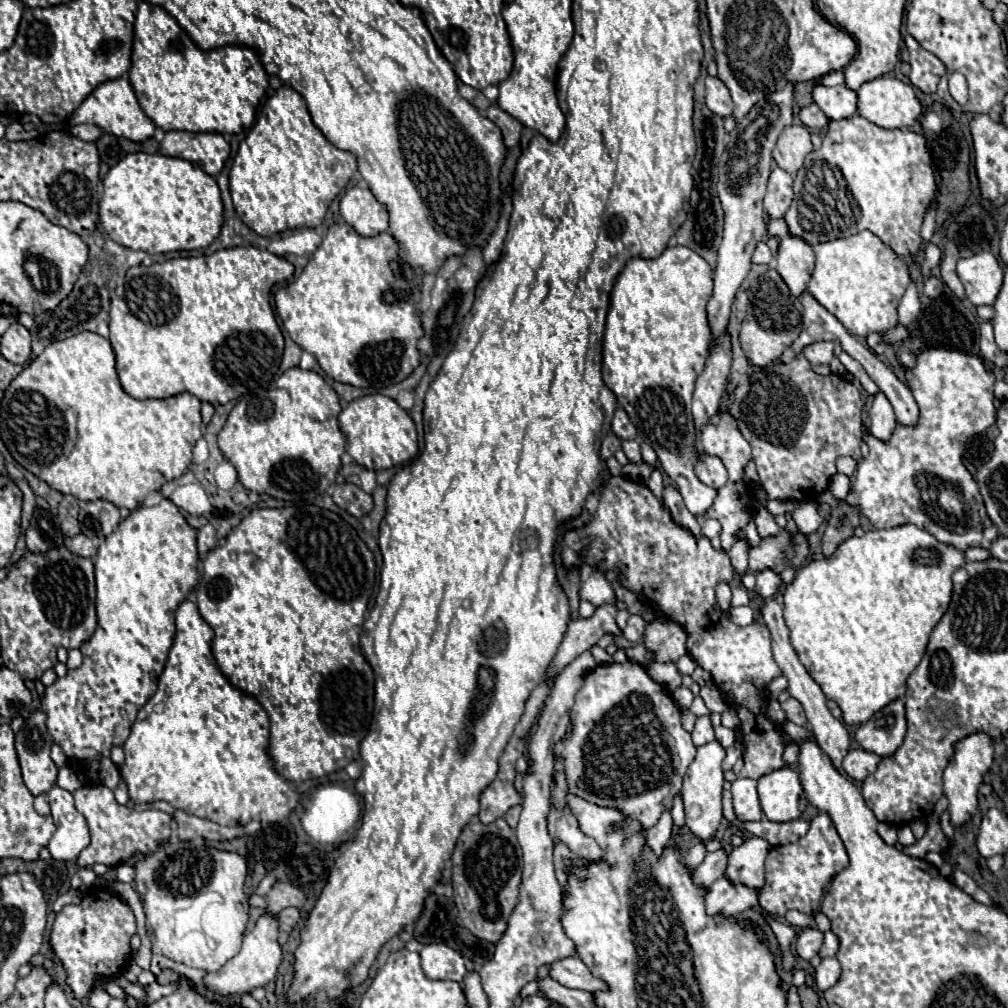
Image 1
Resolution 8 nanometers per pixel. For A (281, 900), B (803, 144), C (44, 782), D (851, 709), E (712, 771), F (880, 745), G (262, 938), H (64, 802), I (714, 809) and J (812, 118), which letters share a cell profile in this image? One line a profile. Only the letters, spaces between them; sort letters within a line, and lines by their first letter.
A
B
C
D
E I
F
G
H
J

